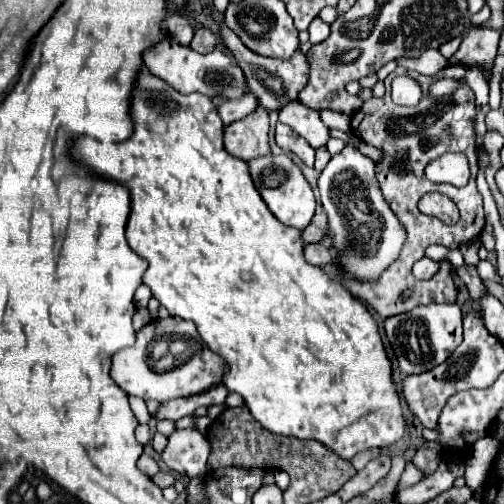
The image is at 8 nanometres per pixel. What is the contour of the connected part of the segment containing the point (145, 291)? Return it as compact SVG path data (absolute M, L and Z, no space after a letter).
M141 284L134 295L134 303L138 308L146 308L151 298L151 290L145 284Z

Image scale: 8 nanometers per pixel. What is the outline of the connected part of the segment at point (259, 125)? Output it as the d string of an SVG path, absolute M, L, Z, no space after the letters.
M257 106L251 116L237 120L225 128L225 150L239 158L249 162L257 156L269 154L269 114L265 108Z

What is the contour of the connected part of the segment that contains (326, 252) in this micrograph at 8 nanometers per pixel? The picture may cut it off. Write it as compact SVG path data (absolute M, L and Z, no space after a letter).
M319 242L319 244L305 244L305 260L313 266L323 266L323 264L329 264L333 258L329 246L325 242Z

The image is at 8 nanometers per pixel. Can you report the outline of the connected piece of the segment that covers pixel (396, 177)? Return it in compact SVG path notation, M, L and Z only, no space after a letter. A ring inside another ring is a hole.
M453 66L453 68L443 70L437 76L423 76L419 72L397 68L395 72L391 72L385 78L385 88L387 88L387 94L383 98L371 98L371 100L363 102L361 110L357 114L353 114L351 132L355 136L359 136L363 142L383 150L383 156L375 168L375 176L377 176L377 182L381 186L385 202L391 206L391 210L399 218L401 226L407 230L407 240L401 248L399 258L391 266L387 266L375 282L359 282L359 280L355 280L355 276L349 278L349 274L345 276L345 272L341 274L339 270L335 270L335 276L355 298L361 298L367 304L371 304L381 318L391 318L391 316L409 312L415 306L425 306L431 302L445 302L445 304L455 302L457 292L455 292L455 284L453 284L453 276L451 276L453 274L451 264L447 260L439 262L439 272L431 280L415 280L415 276L411 274L411 266L413 266L413 262L417 262L419 258L425 256L425 250L429 244L441 244L445 248L459 248L461 244L475 240L485 228L485 216L483 216L483 200L481 200L481 194L475 186L477 152L475 152L475 132L473 132L473 122L471 122L471 118L475 116L475 94L465 84L465 70ZM399 74L415 78L425 92L423 100L415 108L397 106L391 102L391 80ZM441 78L459 80L459 88L453 94L449 94L447 98L445 96L431 98L429 88L431 88L431 84L435 84ZM445 152L463 152L469 158L471 178L469 178L469 184L465 188L427 184L427 178L425 178L427 162L445 154ZM427 192L441 192L457 204L461 218L455 226L447 226L441 220L419 212L417 202ZM409 288L413 290L413 298L407 302L401 302L399 294L403 290L409 290Z

